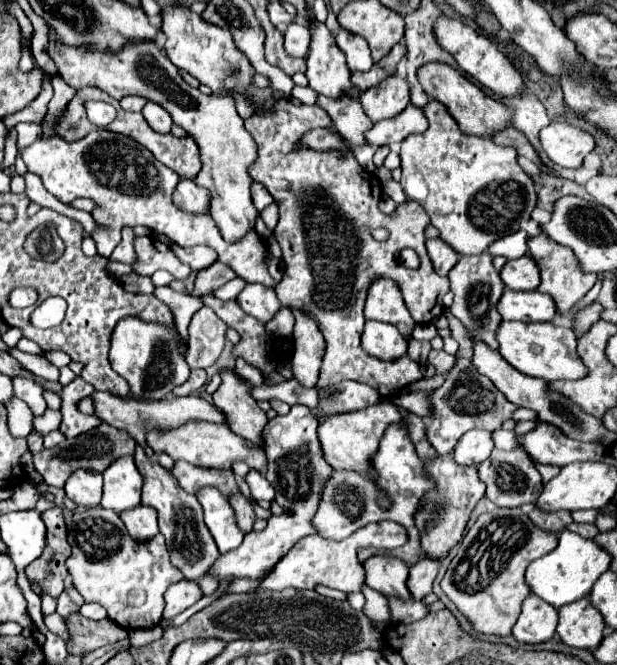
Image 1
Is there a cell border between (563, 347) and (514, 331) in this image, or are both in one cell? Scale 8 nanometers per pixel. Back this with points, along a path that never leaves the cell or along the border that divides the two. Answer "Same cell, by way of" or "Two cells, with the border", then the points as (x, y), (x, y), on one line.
Same cell, by way of (539, 340)

